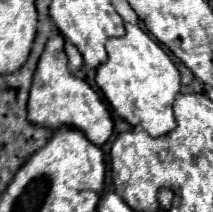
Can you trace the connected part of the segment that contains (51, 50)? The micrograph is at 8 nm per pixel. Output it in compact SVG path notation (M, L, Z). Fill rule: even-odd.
M61 36L49 38L49 42L39 58L39 64L37 64L37 70L33 76L31 94L29 94L29 108L27 108L29 120L37 126L45 126L51 130L55 130L63 124L77 126L87 134L87 138L93 144L103 146L113 134L113 116L111 116L107 104L103 102L103 98L85 80L79 80L69 72L67 54L63 52L63 42L65 40Z

